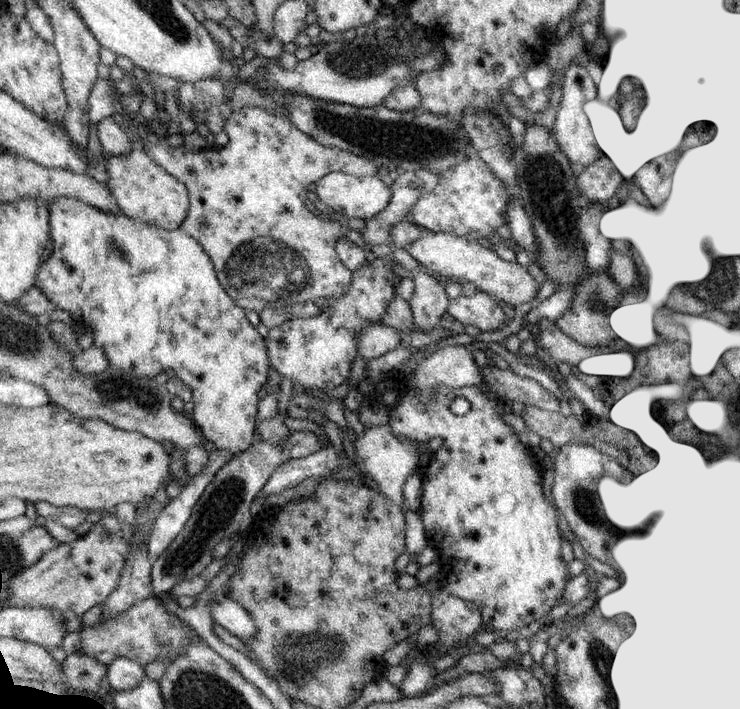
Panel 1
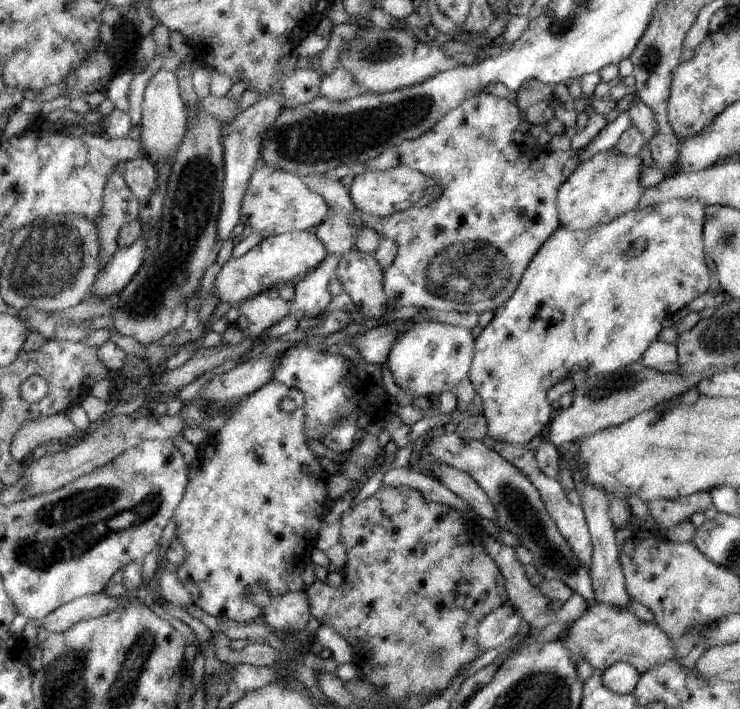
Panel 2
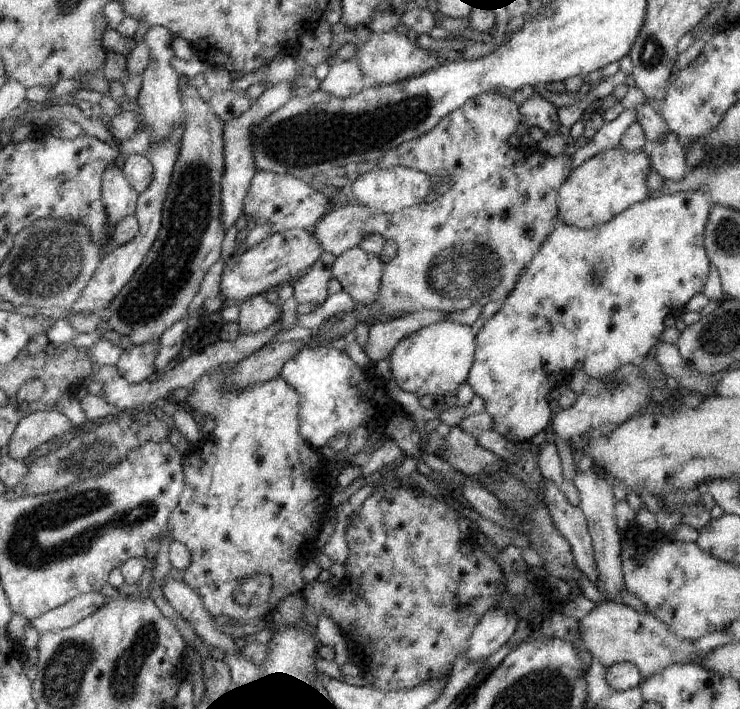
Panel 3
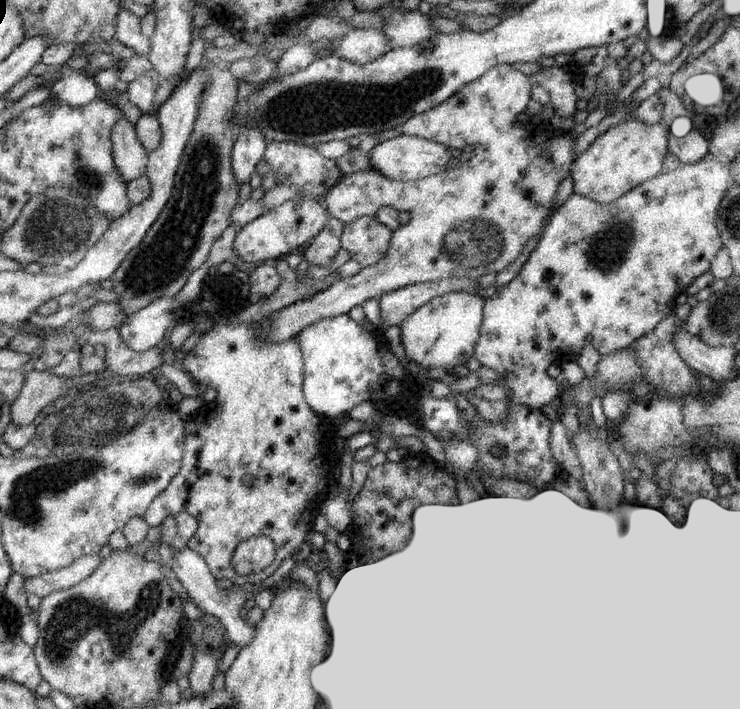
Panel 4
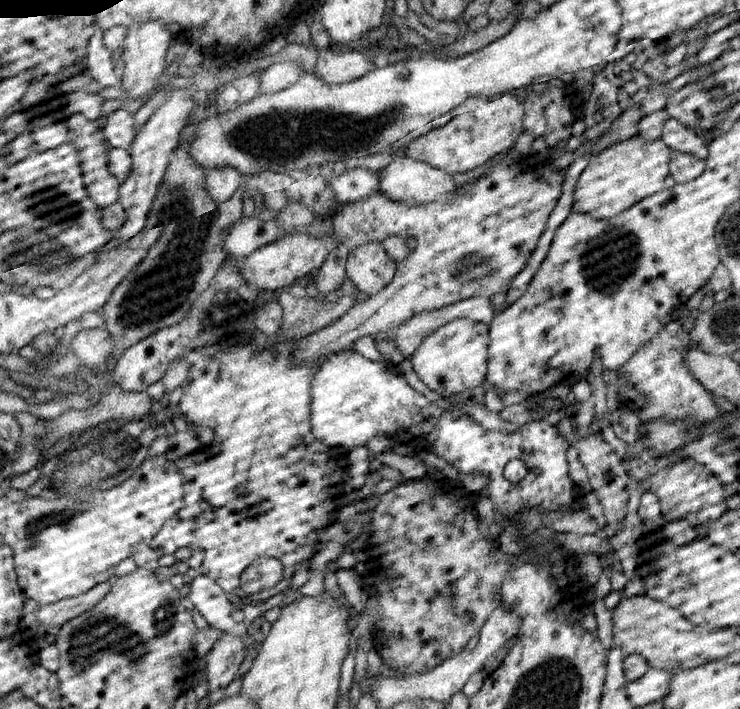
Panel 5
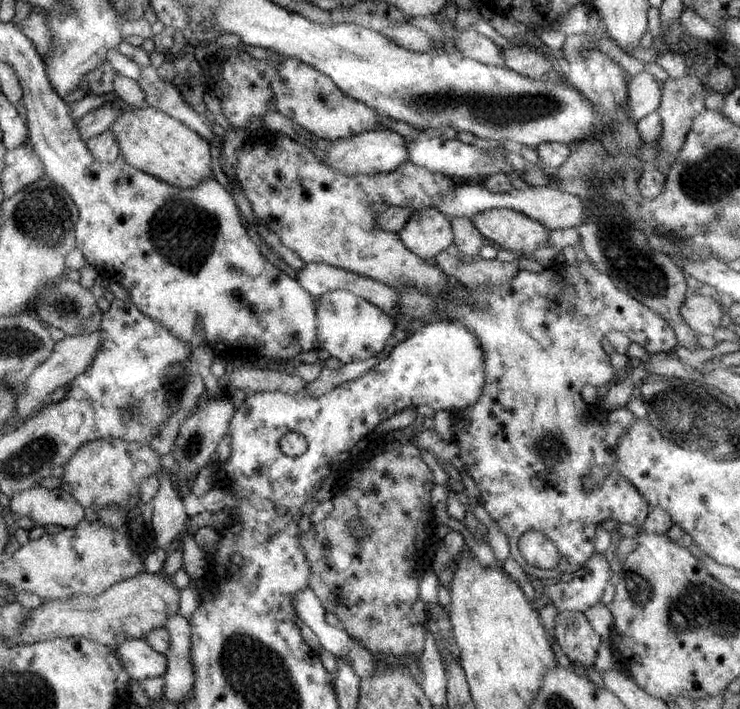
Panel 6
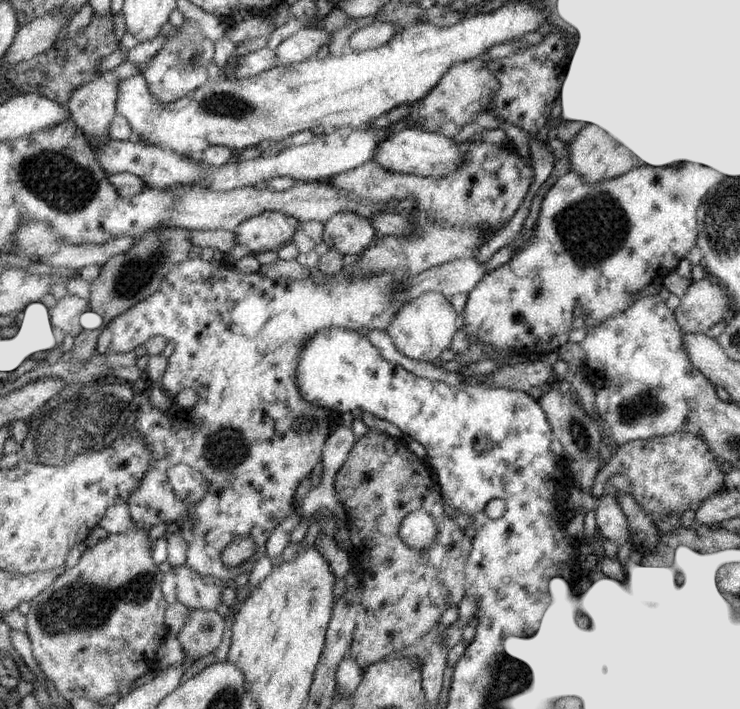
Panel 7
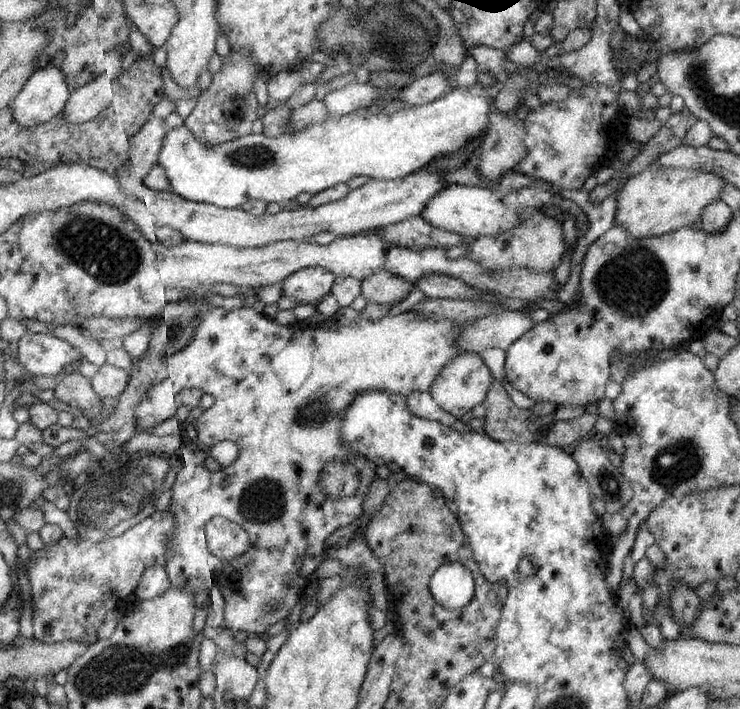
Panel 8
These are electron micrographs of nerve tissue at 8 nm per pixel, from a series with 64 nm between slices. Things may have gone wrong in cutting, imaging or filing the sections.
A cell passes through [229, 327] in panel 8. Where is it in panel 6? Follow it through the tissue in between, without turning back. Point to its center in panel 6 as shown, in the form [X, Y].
[529, 441]

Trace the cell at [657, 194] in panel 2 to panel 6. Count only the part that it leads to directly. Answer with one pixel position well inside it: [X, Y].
[21, 168]

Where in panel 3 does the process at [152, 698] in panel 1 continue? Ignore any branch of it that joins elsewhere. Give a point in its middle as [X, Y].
[622, 705]

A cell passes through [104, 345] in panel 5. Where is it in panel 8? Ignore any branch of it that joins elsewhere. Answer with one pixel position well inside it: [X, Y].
[110, 382]

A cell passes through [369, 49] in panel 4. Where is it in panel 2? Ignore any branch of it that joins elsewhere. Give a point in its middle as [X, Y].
[340, 86]

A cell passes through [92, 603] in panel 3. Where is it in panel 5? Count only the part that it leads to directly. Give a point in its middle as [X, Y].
[55, 614]

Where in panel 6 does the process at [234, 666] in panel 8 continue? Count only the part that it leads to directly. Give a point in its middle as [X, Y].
[577, 642]

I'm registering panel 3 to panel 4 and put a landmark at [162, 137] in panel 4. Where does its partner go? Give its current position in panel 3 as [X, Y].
[149, 172]

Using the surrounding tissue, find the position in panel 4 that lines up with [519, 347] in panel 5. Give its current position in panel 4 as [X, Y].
[510, 325]

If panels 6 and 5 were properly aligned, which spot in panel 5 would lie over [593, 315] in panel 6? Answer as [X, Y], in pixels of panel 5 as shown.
[199, 351]

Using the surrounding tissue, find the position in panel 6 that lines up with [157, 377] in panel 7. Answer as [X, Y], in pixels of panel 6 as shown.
[619, 373]

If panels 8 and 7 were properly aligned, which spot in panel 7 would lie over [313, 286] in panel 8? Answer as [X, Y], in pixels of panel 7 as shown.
[274, 231]

